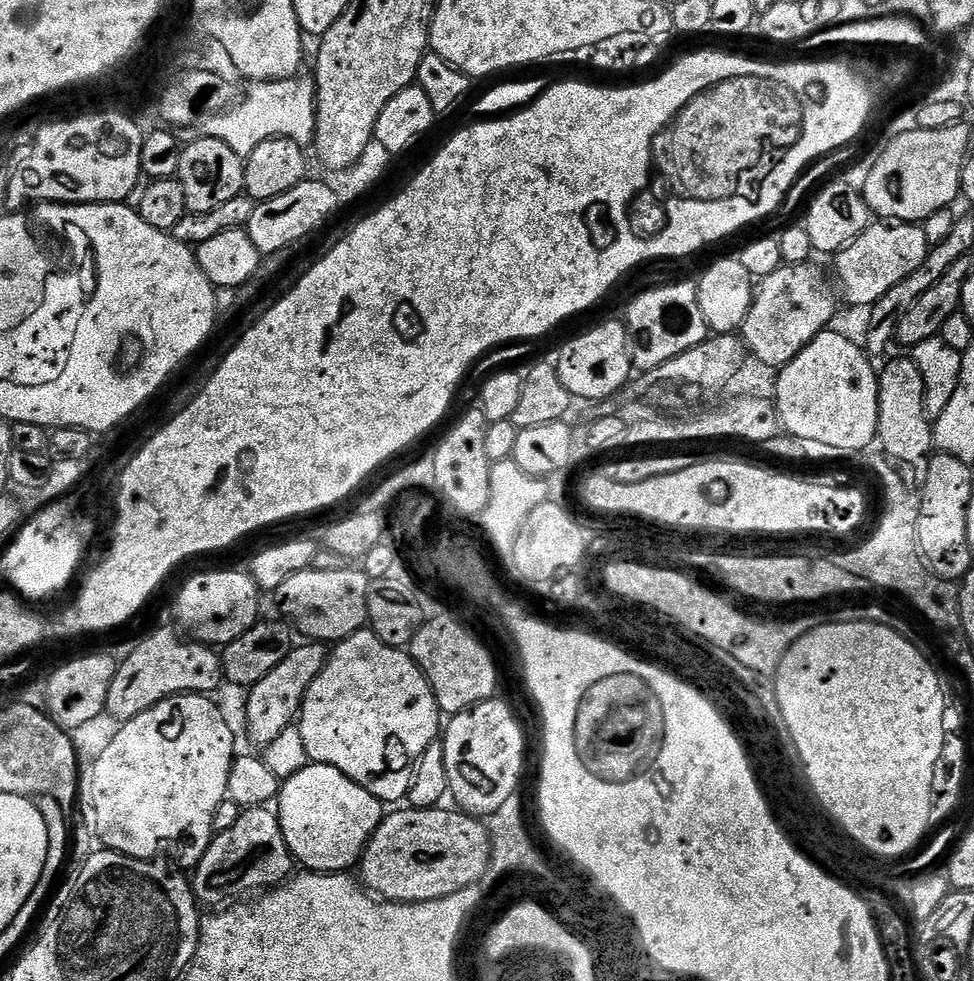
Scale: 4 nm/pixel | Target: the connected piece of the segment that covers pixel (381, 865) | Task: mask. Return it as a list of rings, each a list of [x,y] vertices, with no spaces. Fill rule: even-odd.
[[[404,806],[401,812],[389,811],[385,815],[376,833],[369,839],[358,863],[359,879],[369,893],[388,902],[421,904],[427,900],[441,900],[458,890],[466,890],[483,878],[489,864],[492,863],[492,838],[489,829],[484,829],[480,825],[483,823],[477,817],[469,816],[463,810],[451,812],[444,807]]]

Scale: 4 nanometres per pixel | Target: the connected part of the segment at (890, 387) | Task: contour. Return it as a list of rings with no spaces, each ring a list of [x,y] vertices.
[[[904,355],[890,361],[885,368],[881,367],[878,375],[878,444],[884,447],[888,455],[885,457],[901,465],[909,464],[916,474],[923,474],[934,452],[934,424],[926,410],[926,386],[922,382],[922,370],[918,370],[914,361]]]

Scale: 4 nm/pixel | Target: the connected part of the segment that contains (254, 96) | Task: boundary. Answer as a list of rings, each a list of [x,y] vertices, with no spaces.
[[[311,79],[257,80],[249,83],[248,97],[241,99],[234,110],[211,117],[207,135],[226,142],[242,158],[258,150],[267,140],[289,140],[308,146],[316,138],[316,86]]]

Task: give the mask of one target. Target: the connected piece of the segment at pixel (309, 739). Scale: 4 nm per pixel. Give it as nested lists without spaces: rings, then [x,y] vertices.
[[[361,630],[355,632],[353,636],[347,636],[344,640],[339,641],[331,649],[328,660],[324,663],[323,670],[318,674],[318,678],[314,678],[314,682],[308,688],[308,693],[304,696],[303,704],[300,705],[298,727],[302,734],[302,742],[306,742],[306,754],[311,763],[334,766],[335,769],[346,774],[346,777],[352,779],[358,786],[364,787],[377,799],[389,802],[389,800],[403,801],[407,797],[412,785],[412,774],[416,771],[416,764],[422,758],[422,754],[426,754],[426,750],[431,744],[437,743],[438,737],[441,735],[442,720],[440,724],[440,719],[442,719],[442,713],[432,693],[430,682],[425,678],[424,672],[416,665],[411,655],[403,648],[395,648],[386,642],[382,642],[376,637],[375,632]]]

